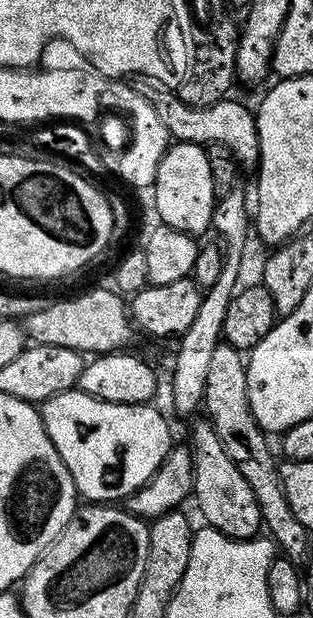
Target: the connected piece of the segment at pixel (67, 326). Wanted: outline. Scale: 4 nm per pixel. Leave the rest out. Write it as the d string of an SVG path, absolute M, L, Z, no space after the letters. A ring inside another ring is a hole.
M95 288L68 300L48 303L45 310L26 317L25 331L34 343L69 346L84 354L118 353L131 340L133 321L124 297L118 291ZM123 299L123 300L122 300ZM91 352L91 353L90 353Z

